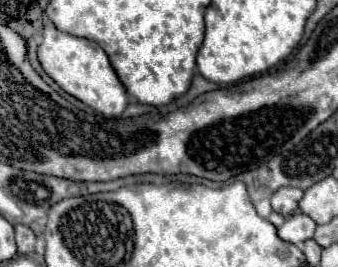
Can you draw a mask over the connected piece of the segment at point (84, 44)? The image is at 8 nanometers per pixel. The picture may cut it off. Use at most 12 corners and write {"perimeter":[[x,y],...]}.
{"perimeter":[[46,22],[38,60],[68,94],[120,118],[128,94],[106,52]]}

